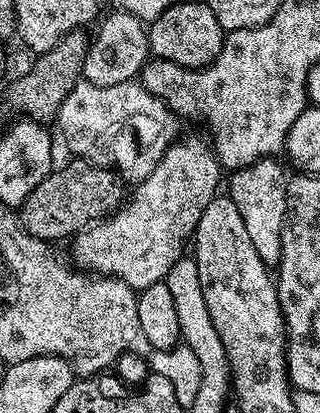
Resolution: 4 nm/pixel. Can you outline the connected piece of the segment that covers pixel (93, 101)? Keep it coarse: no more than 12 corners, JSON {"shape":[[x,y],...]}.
{"shape":[[81,79],[56,112],[72,155],[144,181],[181,132],[136,81]]}

